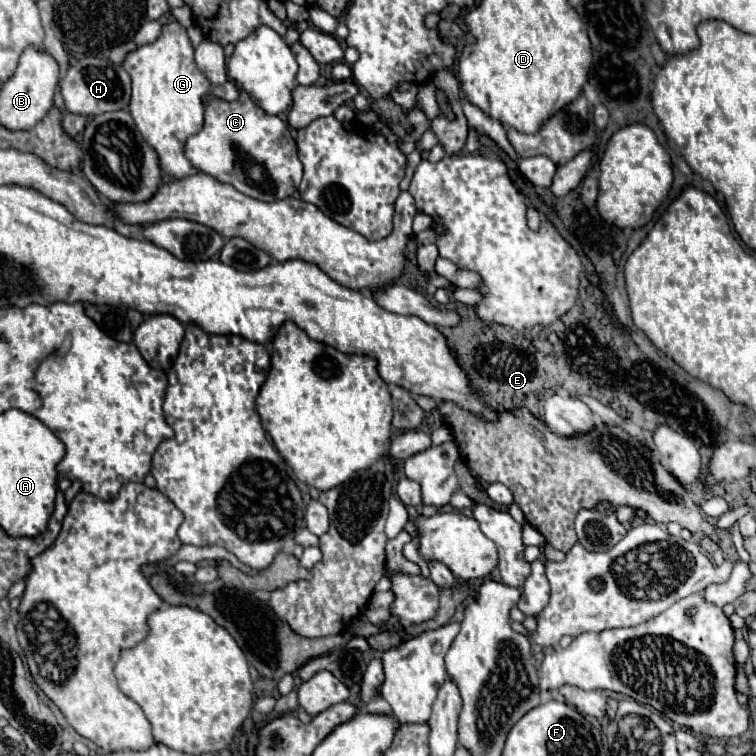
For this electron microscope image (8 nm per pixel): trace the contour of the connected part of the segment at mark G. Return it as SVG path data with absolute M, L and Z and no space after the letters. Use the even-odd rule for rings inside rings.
M173 20L163 26L159 40L137 48L123 62L123 68L129 72L133 82L133 96L129 110L135 120L135 126L141 132L143 140L159 154L161 170L177 180L199 172L185 158L185 142L189 136L197 134L203 128L203 114L205 114L203 96L211 94L227 102L239 98L239 92L231 80L227 80L221 86L211 84L207 76L197 68L193 52L195 48L187 36L187 30Z

